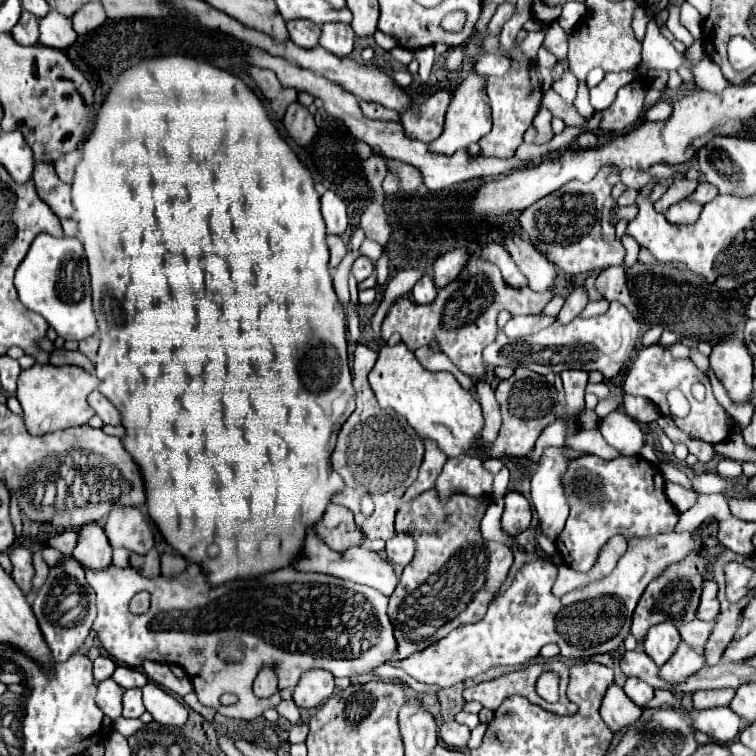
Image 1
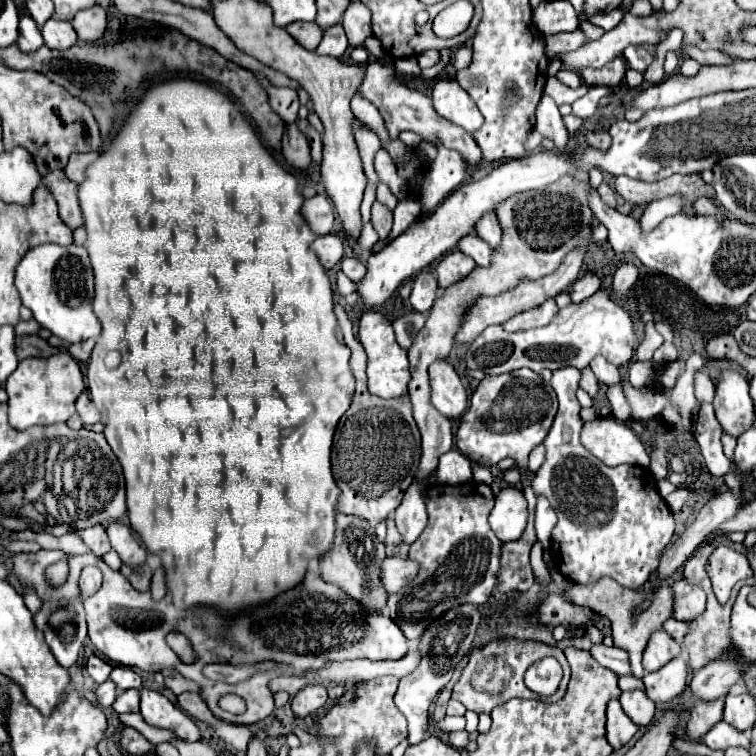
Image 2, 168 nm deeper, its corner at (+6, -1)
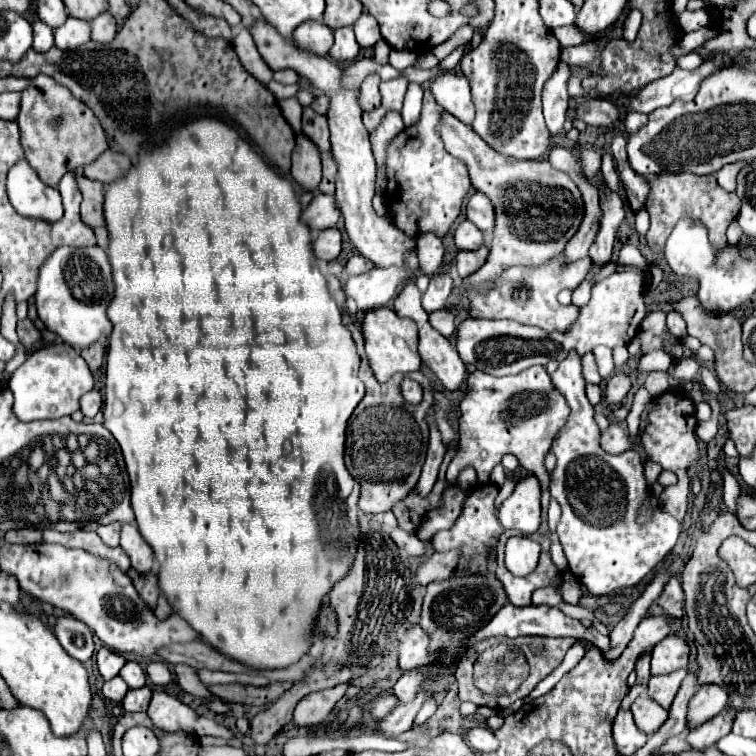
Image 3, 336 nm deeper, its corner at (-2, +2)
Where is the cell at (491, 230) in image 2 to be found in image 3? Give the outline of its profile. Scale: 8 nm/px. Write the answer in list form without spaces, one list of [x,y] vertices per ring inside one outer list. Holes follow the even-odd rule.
[[[476,192],[474,196],[470,196],[468,206],[466,206],[466,216],[468,216],[468,220],[470,220],[474,226],[478,226],[482,232],[492,232],[492,230],[494,230],[494,218],[496,218],[494,206],[492,206],[492,202],[490,202],[484,194],[480,194],[480,192]]]

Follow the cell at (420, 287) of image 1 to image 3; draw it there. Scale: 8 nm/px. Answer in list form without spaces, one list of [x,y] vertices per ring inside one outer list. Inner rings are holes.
[[[438,272],[430,278],[430,286],[424,292],[422,304],[426,312],[436,312],[446,304],[446,298],[450,296],[452,290],[452,278],[448,272]]]

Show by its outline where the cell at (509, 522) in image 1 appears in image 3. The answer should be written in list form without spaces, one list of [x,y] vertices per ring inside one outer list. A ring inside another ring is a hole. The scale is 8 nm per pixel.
[[[534,476],[522,478],[510,498],[498,510],[498,520],[506,530],[518,530],[528,536],[540,526],[540,484]]]

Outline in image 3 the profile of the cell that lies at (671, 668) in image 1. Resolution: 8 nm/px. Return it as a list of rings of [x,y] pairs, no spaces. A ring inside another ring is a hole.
[[[682,668],[682,670],[670,672],[666,676],[652,676],[650,684],[648,684],[650,698],[656,700],[660,706],[664,706],[668,710],[678,688],[680,688],[680,682],[686,678],[686,674],[688,674],[688,670]]]

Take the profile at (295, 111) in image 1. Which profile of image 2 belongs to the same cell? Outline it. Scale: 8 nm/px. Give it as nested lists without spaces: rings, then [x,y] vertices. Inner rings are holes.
[[[296,123],[286,127],[286,135],[282,139],[282,155],[286,163],[294,169],[310,167],[310,145],[308,145],[308,139],[296,127]]]

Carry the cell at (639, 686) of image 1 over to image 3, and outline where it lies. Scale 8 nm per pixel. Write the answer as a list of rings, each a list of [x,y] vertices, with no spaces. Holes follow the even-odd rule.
[[[642,694],[634,700],[632,714],[634,714],[638,728],[644,730],[646,734],[652,734],[654,730],[658,730],[664,724],[664,720],[668,718],[668,712],[646,694]]]

